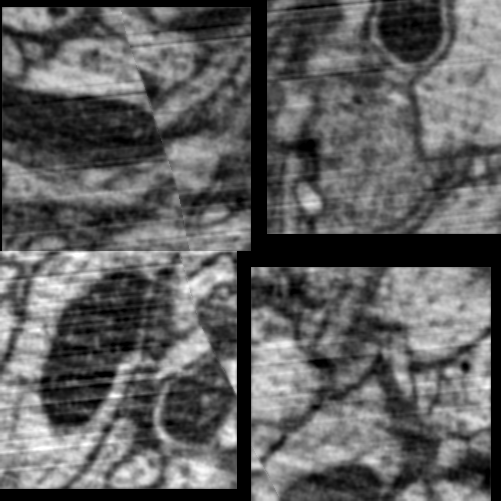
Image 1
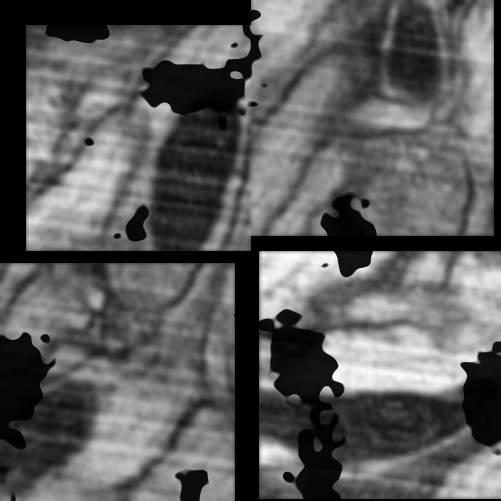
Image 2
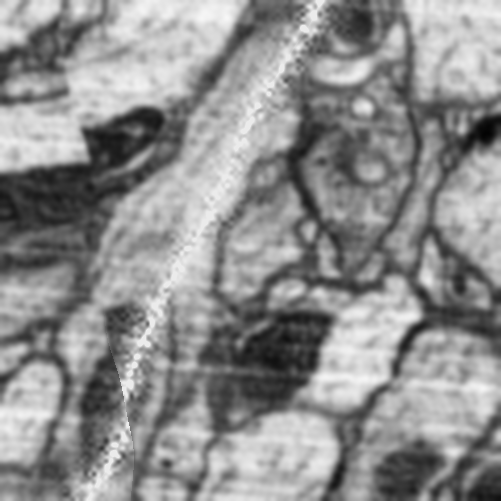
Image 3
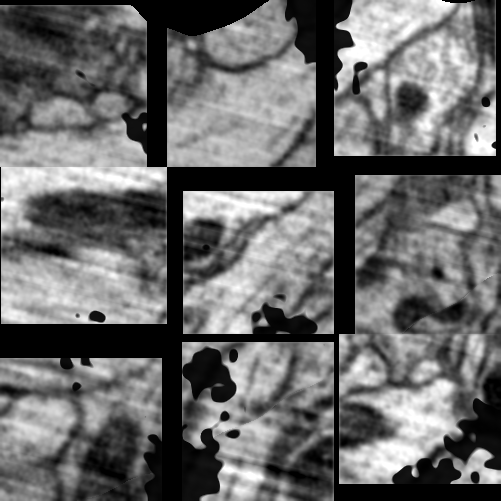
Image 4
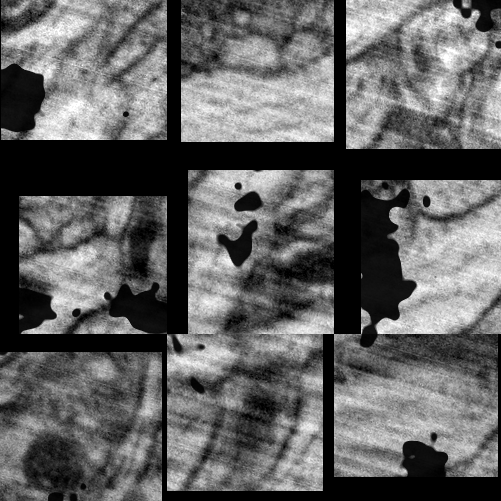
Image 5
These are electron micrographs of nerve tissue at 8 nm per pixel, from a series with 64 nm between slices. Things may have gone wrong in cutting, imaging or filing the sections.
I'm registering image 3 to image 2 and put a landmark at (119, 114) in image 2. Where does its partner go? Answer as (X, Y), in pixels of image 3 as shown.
(36, 362)

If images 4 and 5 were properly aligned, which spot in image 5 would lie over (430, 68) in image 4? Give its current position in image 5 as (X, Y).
(442, 32)

